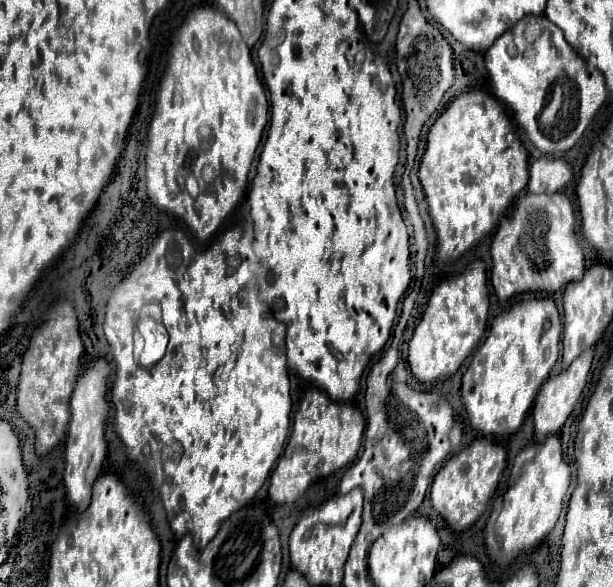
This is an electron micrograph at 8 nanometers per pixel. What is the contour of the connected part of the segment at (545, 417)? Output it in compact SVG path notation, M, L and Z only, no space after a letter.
M590 347L590 349L582 351L582 355L578 355L578 359L574 359L572 365L568 365L558 375L548 377L542 383L542 387L540 387L538 395L536 395L536 401L534 401L534 409L532 409L536 439L542 439L542 435L550 435L550 433L558 433L560 431L560 427L564 425L564 421L572 413L572 409L574 409L580 393L586 387L586 377L588 377L590 365L592 365L592 357L594 357L594 349Z

